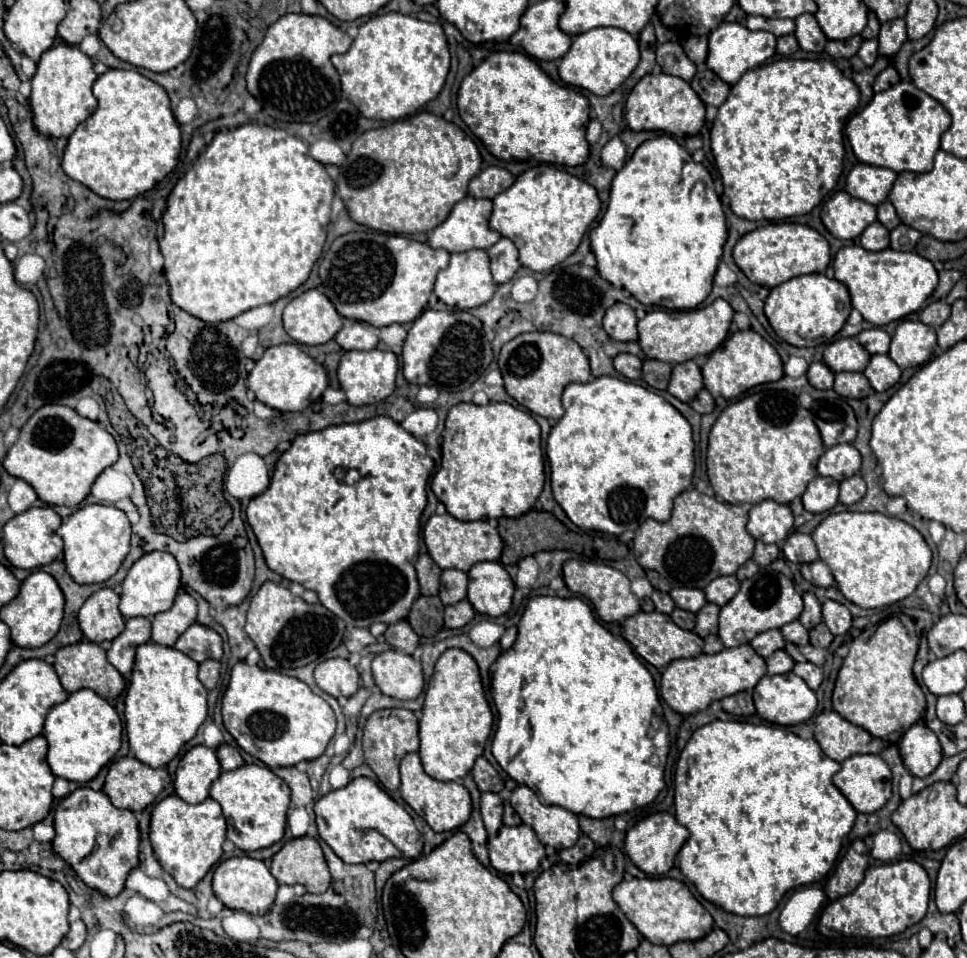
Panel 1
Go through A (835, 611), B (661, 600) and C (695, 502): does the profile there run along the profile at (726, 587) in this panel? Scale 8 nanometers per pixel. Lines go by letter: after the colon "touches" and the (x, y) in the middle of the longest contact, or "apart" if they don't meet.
A: apart
B: apart
C: touches (716, 577)

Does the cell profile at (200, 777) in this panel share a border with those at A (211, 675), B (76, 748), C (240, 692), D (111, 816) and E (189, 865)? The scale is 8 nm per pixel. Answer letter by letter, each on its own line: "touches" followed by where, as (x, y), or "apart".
A: apart
B: apart
C: apart
D: apart
E: touches (190, 802)

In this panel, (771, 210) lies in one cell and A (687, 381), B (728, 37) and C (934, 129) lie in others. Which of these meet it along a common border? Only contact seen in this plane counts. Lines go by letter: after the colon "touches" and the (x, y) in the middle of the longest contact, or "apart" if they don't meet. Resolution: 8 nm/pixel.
A: apart
B: touches (746, 71)
C: touches (847, 122)

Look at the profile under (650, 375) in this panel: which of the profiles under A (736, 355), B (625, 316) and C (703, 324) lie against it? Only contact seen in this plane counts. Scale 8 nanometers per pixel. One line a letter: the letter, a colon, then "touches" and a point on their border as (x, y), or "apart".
A: apart
B: apart
C: touches (659, 360)

